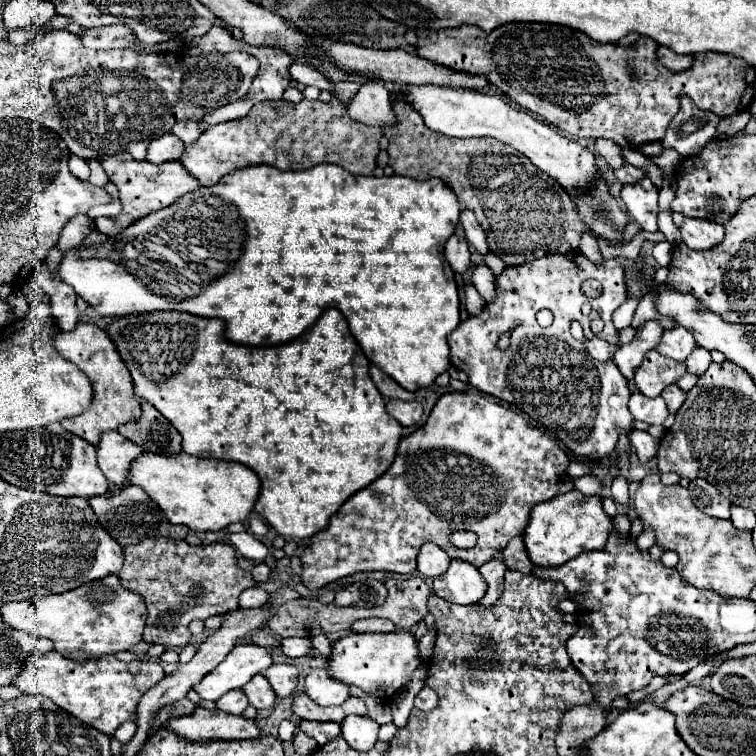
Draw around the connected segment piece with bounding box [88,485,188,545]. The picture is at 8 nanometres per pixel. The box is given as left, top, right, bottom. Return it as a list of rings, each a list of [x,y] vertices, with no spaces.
[[[128,485],[128,487],[122,487],[120,491],[110,491],[100,497],[90,497],[88,503],[94,509],[100,525],[120,545],[140,543],[146,537],[158,537],[158,535],[170,537],[170,539],[186,539],[186,535],[188,535],[188,529],[184,525],[172,525],[160,511],[160,507],[154,501],[150,501],[150,497],[144,493],[144,489],[140,489],[136,485]]]

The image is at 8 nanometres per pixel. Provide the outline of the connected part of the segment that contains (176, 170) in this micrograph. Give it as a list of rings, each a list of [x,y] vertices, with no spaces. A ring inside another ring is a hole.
[[[126,153],[124,155],[114,155],[114,157],[94,157],[94,159],[100,161],[106,175],[110,177],[110,181],[118,187],[122,207],[124,207],[122,213],[116,215],[116,217],[98,217],[94,221],[96,229],[106,233],[106,235],[118,235],[134,219],[144,217],[144,213],[164,209],[164,207],[172,205],[178,197],[182,197],[188,191],[194,191],[194,189],[200,187],[200,183],[184,169],[184,165],[180,161],[168,161],[168,163],[154,165],[154,163],[148,163],[148,161],[130,159]]]

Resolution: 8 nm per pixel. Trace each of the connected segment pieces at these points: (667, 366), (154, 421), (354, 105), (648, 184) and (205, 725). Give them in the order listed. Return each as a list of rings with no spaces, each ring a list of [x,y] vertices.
[[[656,349],[648,351],[644,355],[644,361],[640,369],[636,371],[636,387],[646,397],[658,397],[668,385],[672,385],[678,377],[686,373],[684,363],[676,363],[664,355],[660,355]]]
[[[142,399],[140,403],[142,403],[142,417],[130,421],[128,425],[120,425],[118,433],[140,445],[142,451],[164,455],[180,453],[182,451],[180,433],[176,433],[176,429],[172,429],[172,425],[168,425],[168,421],[160,417],[160,411],[152,409],[148,401]]]
[[[376,81],[362,83],[360,91],[354,95],[354,99],[348,103],[348,115],[354,121],[360,121],[364,125],[394,125],[394,111],[390,105],[390,91]]]
[[[642,179],[636,185],[622,187],[622,201],[628,213],[644,231],[658,231],[658,189],[650,179]]]
[[[198,707],[192,715],[168,719],[164,725],[188,741],[232,741],[260,737],[260,727],[252,719],[204,707]]]

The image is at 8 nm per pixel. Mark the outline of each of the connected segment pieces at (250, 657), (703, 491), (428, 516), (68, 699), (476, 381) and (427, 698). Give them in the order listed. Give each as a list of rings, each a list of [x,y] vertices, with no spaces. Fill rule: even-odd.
[[[236,645],[226,659],[212,669],[202,681],[198,681],[192,689],[208,701],[220,699],[224,693],[232,689],[242,689],[254,675],[262,673],[272,665],[272,657],[268,649],[258,645]]]
[[[694,479],[694,481],[690,481],[688,491],[690,491],[694,505],[704,515],[710,515],[716,519],[728,519],[730,517],[730,501],[708,481]]]
[[[446,393],[434,405],[428,421],[400,441],[390,469],[366,489],[352,495],[330,519],[330,525],[312,537],[300,557],[302,583],[314,591],[360,571],[412,575],[416,571],[418,549],[428,541],[442,547],[450,559],[462,559],[480,567],[484,561],[504,551],[512,537],[524,533],[530,509],[536,503],[558,495],[560,481],[566,477],[570,461],[572,455],[564,451],[558,439],[546,429],[540,429],[534,421],[514,413],[504,403],[476,393]],[[460,529],[476,533],[478,539],[472,549],[458,549],[452,545],[450,535]]]
[[[48,651],[26,657],[24,669],[14,677],[12,683],[22,693],[48,697],[60,709],[72,713],[104,735],[114,735],[116,727],[120,727],[124,721],[136,721],[136,707],[140,697],[162,679],[164,671],[158,661],[122,663],[114,655],[104,655],[100,659],[90,659],[84,665],[76,665],[60,653]]]
[[[570,251],[566,255],[546,255],[524,265],[506,267],[500,275],[496,275],[494,301],[486,303],[480,315],[470,315],[448,335],[452,365],[468,373],[470,383],[478,391],[504,399],[506,403],[512,403],[522,409],[534,421],[546,425],[572,453],[590,461],[600,461],[610,455],[610,451],[618,443],[620,433],[626,433],[630,429],[630,423],[634,421],[628,411],[630,389],[614,361],[602,363],[590,357],[584,343],[572,337],[570,323],[578,321],[584,329],[584,339],[594,339],[596,335],[590,331],[590,321],[594,317],[600,317],[604,321],[604,331],[600,333],[600,339],[608,343],[618,343],[618,331],[612,323],[612,313],[626,299],[628,295],[624,285],[624,269],[616,259],[602,261],[602,265],[594,265],[582,253]],[[586,279],[598,279],[602,283],[604,291],[598,299],[590,299],[580,291],[580,285]],[[540,309],[548,309],[554,315],[552,325],[546,329],[540,327],[536,321],[536,313]],[[504,333],[510,335],[510,345],[502,351],[498,349],[498,337]]]
[[[424,687],[414,699],[414,707],[420,711],[432,711],[436,709],[436,705],[438,705],[438,695],[430,687]]]

